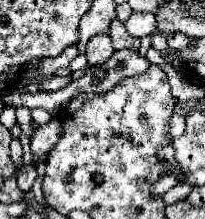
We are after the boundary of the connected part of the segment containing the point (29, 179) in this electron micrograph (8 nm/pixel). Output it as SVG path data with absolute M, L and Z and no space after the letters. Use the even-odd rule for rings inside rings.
M24 165L18 175L16 175L16 181L18 181L18 187L28 193L36 181L36 167L34 165Z

